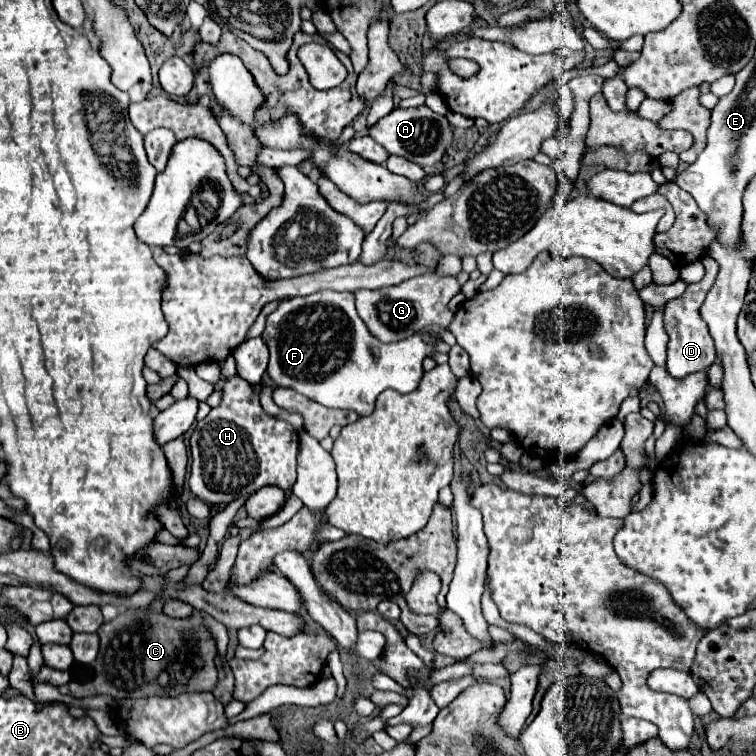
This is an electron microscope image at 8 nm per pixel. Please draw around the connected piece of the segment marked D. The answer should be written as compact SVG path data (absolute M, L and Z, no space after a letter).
M702 256L700 262L706 268L706 274L700 282L696 284L688 284L686 292L680 298L674 298L666 304L666 314L664 314L664 330L668 334L668 362L666 362L666 370L670 376L674 378L684 378L692 372L704 372L710 364L714 364L716 360L716 352L714 352L714 342L710 338L708 332L708 324L700 318L700 306L708 294L708 290L714 286L716 276L718 276L718 264L712 256Z

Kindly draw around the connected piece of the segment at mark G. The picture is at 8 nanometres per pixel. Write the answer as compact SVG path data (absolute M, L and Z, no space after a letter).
M430 272L428 276L418 276L404 280L396 286L378 288L378 290L356 290L356 308L360 318L366 322L368 330L382 342L396 342L406 336L412 336L418 330L428 326L448 328L454 318L454 312L448 310L450 298L460 290L460 284L454 276L438 276Z

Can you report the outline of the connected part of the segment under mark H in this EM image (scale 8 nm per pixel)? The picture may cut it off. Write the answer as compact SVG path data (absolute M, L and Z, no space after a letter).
M240 376L226 380L222 404L212 408L204 420L196 422L190 448L194 458L188 480L190 490L208 504L230 504L266 484L290 490L296 482L298 436L294 428L262 412L258 396L246 380L240 380Z

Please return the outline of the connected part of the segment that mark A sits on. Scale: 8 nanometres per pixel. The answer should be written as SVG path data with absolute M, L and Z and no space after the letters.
M428 106L418 108L394 108L390 114L380 118L372 128L370 136L382 144L388 154L396 154L402 158L408 158L420 166L432 166L442 160L448 146L454 140L454 130L446 116L432 112Z

